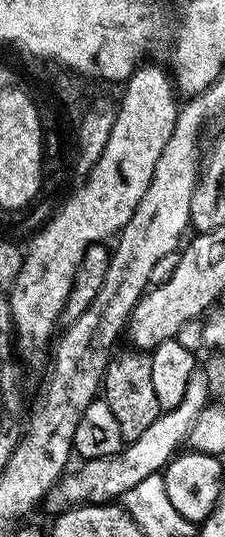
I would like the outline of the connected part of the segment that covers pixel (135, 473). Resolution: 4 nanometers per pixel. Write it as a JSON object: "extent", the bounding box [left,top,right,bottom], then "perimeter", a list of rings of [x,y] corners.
{"extent":[43,368,209,516],"perimeter":[[[197,368],[190,376],[190,384],[186,384],[186,393],[182,396],[182,404],[178,404],[178,408],[160,413],[154,424],[150,424],[150,428],[146,428],[146,432],[138,436],[138,440],[127,443],[124,449],[114,456],[89,458],[81,461],[81,466],[76,471],[73,469],[66,472],[44,497],[43,509],[48,509],[49,515],[55,516],[71,510],[74,506],[112,504],[123,499],[124,494],[134,488],[134,484],[146,480],[146,476],[161,473],[176,457],[181,447],[187,443],[194,420],[198,420],[198,416],[209,402],[208,377],[204,375],[203,369]]]}

